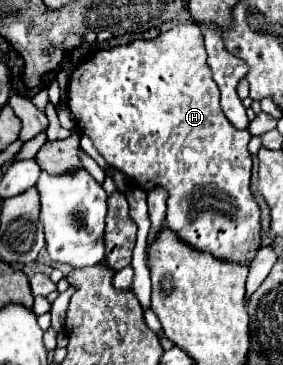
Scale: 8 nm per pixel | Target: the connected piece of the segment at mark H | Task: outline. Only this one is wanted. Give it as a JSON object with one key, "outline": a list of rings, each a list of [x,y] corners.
{"outline":[[[186,23],[186,25],[174,25],[170,31],[160,33],[154,39],[138,39],[128,45],[112,47],[112,49],[102,49],[98,51],[90,61],[82,63],[72,79],[70,79],[70,89],[68,89],[68,109],[72,111],[78,129],[82,135],[88,135],[94,143],[94,147],[100,151],[100,155],[116,169],[120,169],[128,181],[142,189],[142,191],[152,191],[156,187],[162,187],[168,191],[166,199],[166,227],[172,229],[186,245],[190,245],[196,251],[206,251],[214,259],[236,263],[248,267],[252,259],[256,257],[258,249],[262,247],[260,243],[260,207],[254,201],[254,195],[250,191],[250,177],[252,177],[252,155],[248,153],[248,141],[250,141],[250,131],[240,131],[236,129],[222,113],[220,109],[220,91],[218,85],[212,79],[212,71],[206,63],[206,49],[204,49],[204,39],[200,33],[200,27],[196,23]]]}

